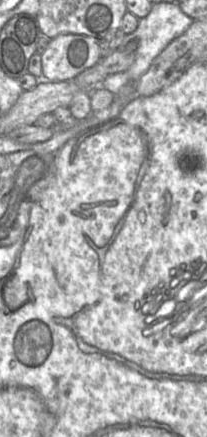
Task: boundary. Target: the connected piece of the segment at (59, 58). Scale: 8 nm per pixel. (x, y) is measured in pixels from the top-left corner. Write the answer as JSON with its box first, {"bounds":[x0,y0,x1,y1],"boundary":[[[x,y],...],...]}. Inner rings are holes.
{"bounds":[41,34,100,82],"boundary":[[[61,34],[52,38],[41,55],[42,76],[50,82],[74,80],[77,75],[100,61],[97,39],[80,34]]]}

